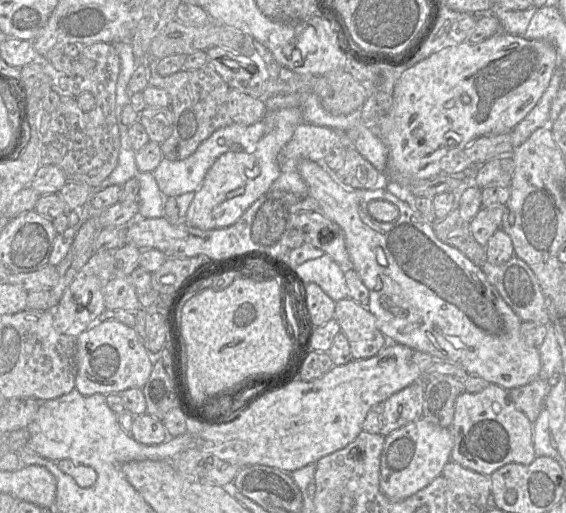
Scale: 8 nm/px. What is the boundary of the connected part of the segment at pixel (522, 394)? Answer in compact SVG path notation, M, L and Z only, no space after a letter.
M537 378L524 386L506 391L517 408L527 416L531 423L534 423L544 406L550 385L547 381Z

